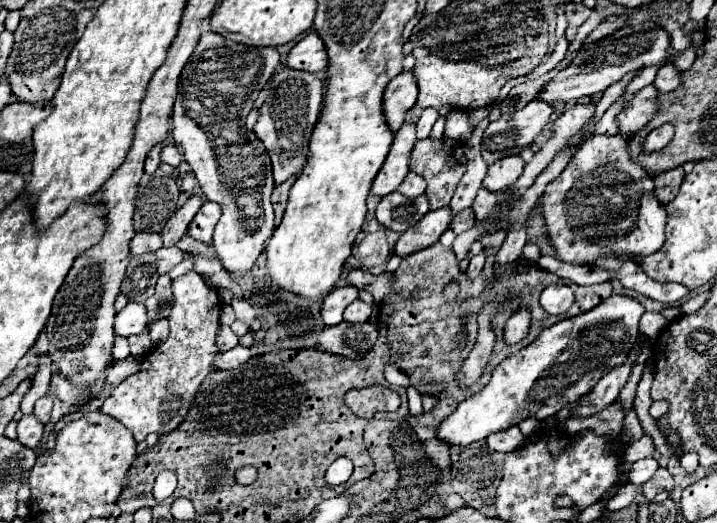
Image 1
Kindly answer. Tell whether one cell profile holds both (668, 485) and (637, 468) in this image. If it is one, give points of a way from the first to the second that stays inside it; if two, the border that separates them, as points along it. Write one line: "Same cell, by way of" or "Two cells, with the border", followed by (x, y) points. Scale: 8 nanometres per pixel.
Two cells, with the border (641, 486), (644, 485), (644, 483), (646, 483), (648, 479), (651, 479), (654, 476), (654, 473), (656, 473), (659, 467)

